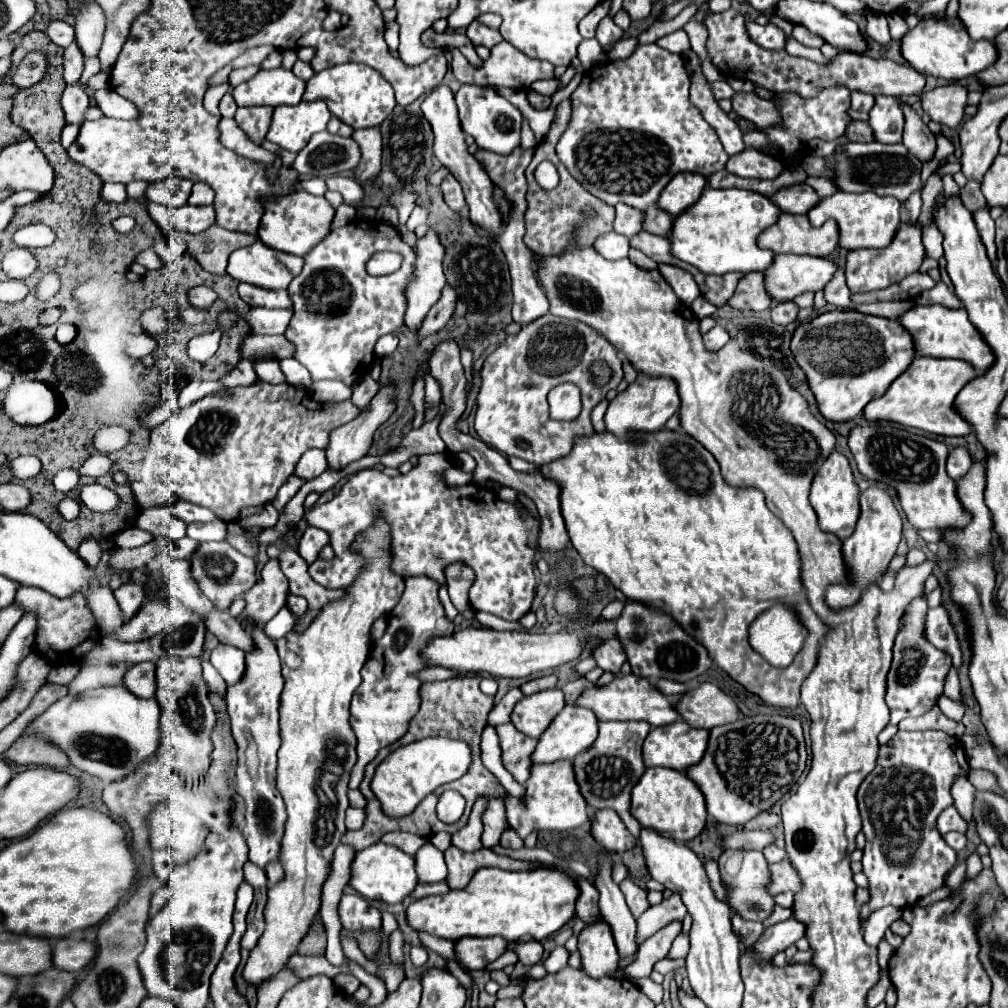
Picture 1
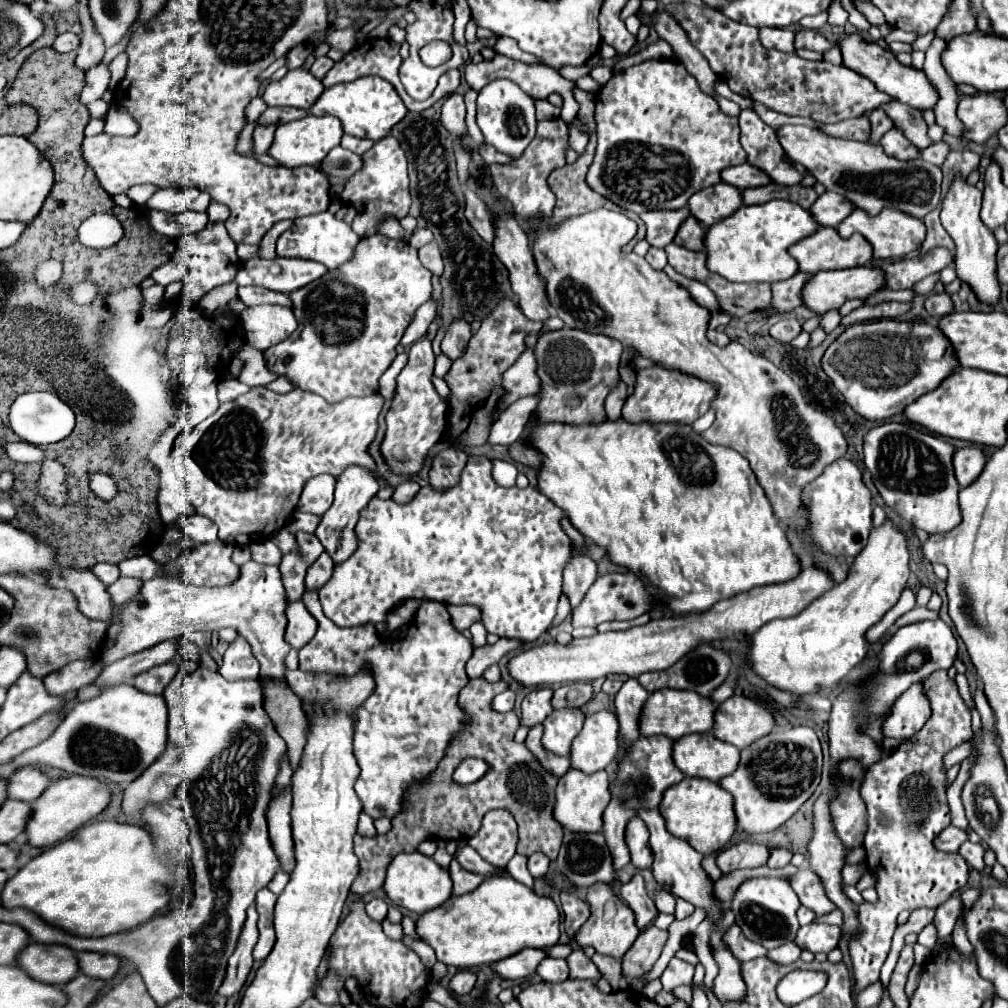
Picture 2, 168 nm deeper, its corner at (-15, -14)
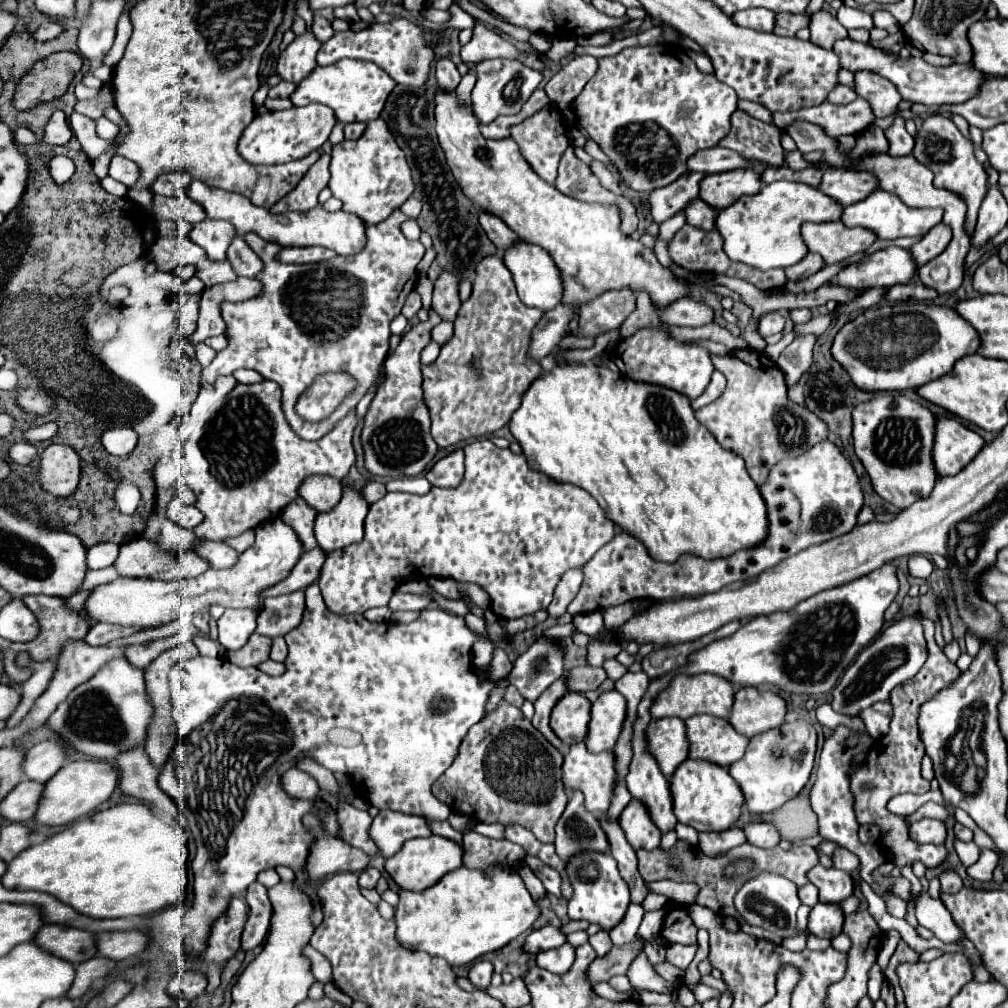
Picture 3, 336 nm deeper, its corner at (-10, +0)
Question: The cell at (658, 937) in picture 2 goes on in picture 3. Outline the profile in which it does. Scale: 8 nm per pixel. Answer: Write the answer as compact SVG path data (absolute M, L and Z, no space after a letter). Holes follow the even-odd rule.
M638 940L636 944L624 946L624 948L612 948L606 956L596 958L590 964L590 984L596 986L598 982L608 982L612 976L616 974L626 974L630 962L634 960L634 956L644 948L644 942Z

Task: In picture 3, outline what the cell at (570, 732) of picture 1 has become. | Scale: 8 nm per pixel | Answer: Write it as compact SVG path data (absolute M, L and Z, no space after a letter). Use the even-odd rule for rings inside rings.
M618 690L602 692L592 704L592 720L586 736L588 750L614 750L618 734L622 732L622 722L626 722L626 700Z

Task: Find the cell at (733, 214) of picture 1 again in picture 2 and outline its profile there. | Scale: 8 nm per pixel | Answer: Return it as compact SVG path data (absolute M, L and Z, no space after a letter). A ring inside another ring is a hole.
M771 200L759 206L741 206L729 218L719 220L705 232L705 254L707 254L707 270L723 276L731 282L777 282L791 278L799 268L797 262L787 254L787 248L801 238L813 234L817 230L817 222L813 216L801 206L789 200Z

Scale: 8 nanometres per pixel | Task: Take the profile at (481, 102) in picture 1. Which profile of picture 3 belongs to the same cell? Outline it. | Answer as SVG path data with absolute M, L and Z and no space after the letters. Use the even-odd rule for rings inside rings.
M492 58L486 62L478 62L474 68L478 82L472 90L472 112L476 114L480 124L490 124L502 114L516 114L544 78L540 70L534 70L514 58Z

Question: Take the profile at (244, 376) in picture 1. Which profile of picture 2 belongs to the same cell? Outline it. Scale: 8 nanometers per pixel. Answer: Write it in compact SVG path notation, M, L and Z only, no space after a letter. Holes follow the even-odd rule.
M231 378L231 380L223 380L219 382L219 400L221 402L229 402L229 400L235 400L237 396L241 394L247 394L251 388L247 384L241 384L239 380Z

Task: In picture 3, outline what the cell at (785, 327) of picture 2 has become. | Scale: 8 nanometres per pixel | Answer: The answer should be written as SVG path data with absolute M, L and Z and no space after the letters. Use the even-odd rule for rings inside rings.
M768 312L758 322L758 334L764 338L770 334L778 334L778 332L782 332L784 322L786 322L786 318L780 312Z

